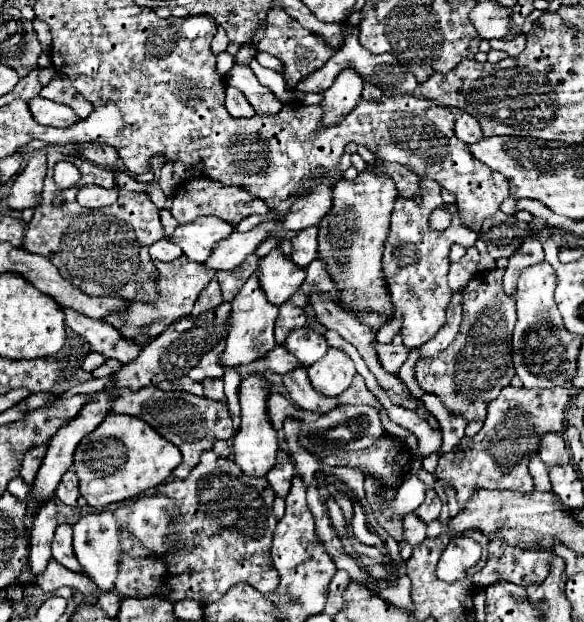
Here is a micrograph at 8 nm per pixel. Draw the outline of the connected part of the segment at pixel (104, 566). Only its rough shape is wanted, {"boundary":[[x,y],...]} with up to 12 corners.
{"boundary":[[109,510],[73,524],[73,550],[103,592],[115,590],[119,530]]}

